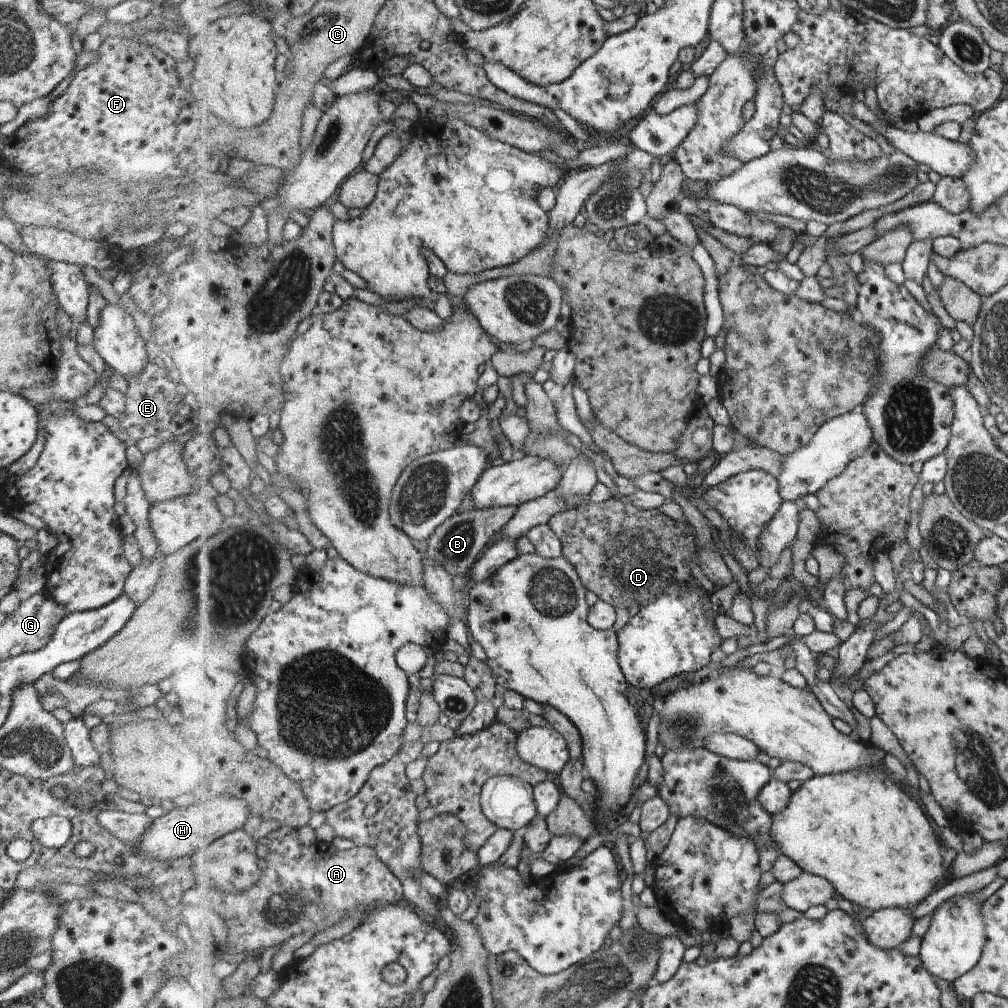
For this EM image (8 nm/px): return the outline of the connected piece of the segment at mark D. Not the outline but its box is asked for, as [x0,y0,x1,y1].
[548,497,699,609]

